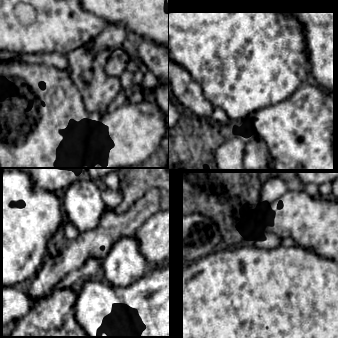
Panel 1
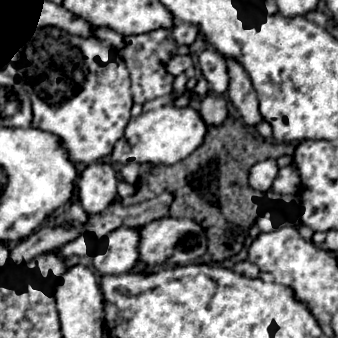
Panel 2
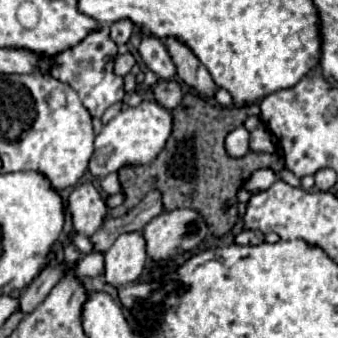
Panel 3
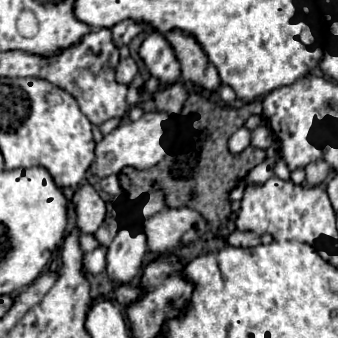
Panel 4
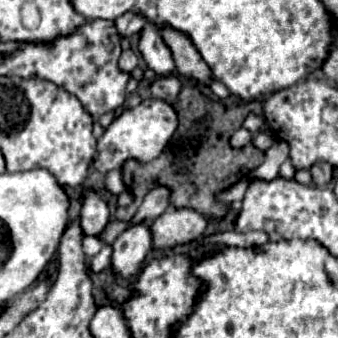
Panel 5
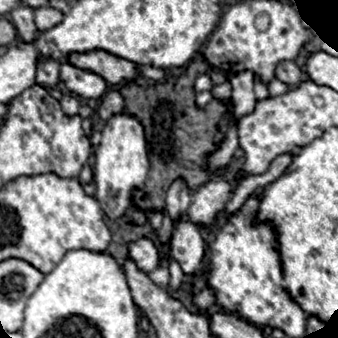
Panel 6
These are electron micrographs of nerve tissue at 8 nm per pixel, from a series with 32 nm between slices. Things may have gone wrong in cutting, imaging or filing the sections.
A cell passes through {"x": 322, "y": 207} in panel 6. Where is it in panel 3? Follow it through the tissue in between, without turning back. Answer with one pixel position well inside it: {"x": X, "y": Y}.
{"x": 259, "y": 324}

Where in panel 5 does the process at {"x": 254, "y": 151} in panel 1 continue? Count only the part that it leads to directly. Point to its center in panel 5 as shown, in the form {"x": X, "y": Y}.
{"x": 262, "y": 141}

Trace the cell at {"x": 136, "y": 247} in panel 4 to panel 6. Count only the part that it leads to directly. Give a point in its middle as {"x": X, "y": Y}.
{"x": 188, "y": 249}

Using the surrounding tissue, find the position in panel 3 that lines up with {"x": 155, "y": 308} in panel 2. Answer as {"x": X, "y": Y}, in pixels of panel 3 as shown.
{"x": 178, "y": 304}

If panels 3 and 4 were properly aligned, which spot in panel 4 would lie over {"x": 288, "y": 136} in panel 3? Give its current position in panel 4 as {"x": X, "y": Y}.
{"x": 286, "y": 132}

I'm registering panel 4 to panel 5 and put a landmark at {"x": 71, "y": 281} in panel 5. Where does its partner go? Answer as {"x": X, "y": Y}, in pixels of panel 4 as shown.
{"x": 72, "y": 279}

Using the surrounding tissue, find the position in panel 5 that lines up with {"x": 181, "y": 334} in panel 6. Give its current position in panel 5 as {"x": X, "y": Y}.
{"x": 72, "y": 305}

